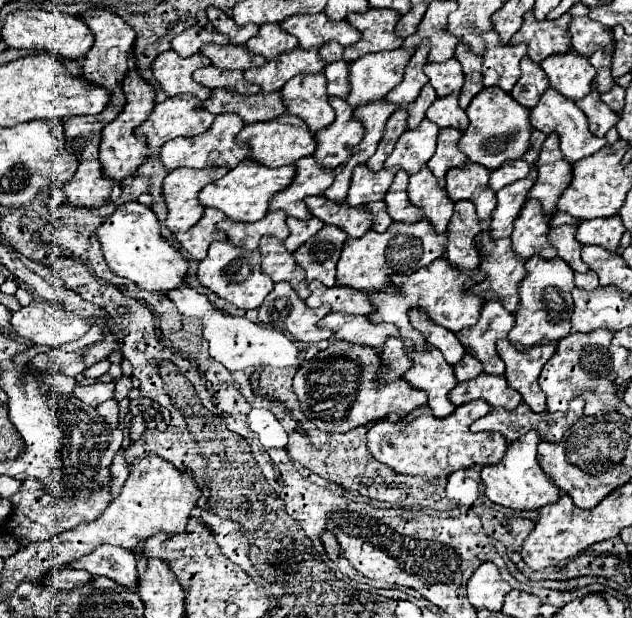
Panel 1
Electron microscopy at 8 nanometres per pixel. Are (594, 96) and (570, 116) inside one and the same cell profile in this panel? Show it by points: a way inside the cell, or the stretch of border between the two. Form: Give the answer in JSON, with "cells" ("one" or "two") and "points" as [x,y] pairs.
{"cells":"two","points":[[575,101],[576,106],[586,115],[591,135],[594,135],[598,138],[604,137]]}

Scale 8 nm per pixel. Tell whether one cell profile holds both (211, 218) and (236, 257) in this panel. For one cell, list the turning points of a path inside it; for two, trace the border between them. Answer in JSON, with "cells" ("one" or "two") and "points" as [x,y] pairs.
{"cells":"two","points":[[200,261],[206,258],[210,244],[212,244],[212,242],[224,241],[225,239],[227,239]]}

